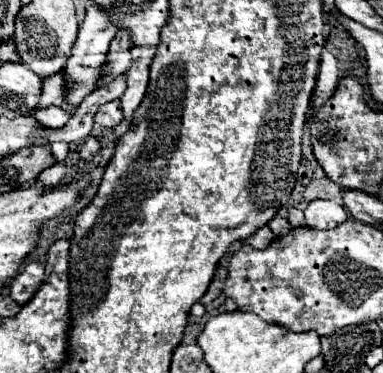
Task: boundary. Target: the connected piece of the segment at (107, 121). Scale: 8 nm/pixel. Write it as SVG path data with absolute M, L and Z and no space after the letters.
M113 100L101 106L101 110L97 110L95 114L95 122L103 128L115 128L121 122L121 102Z

